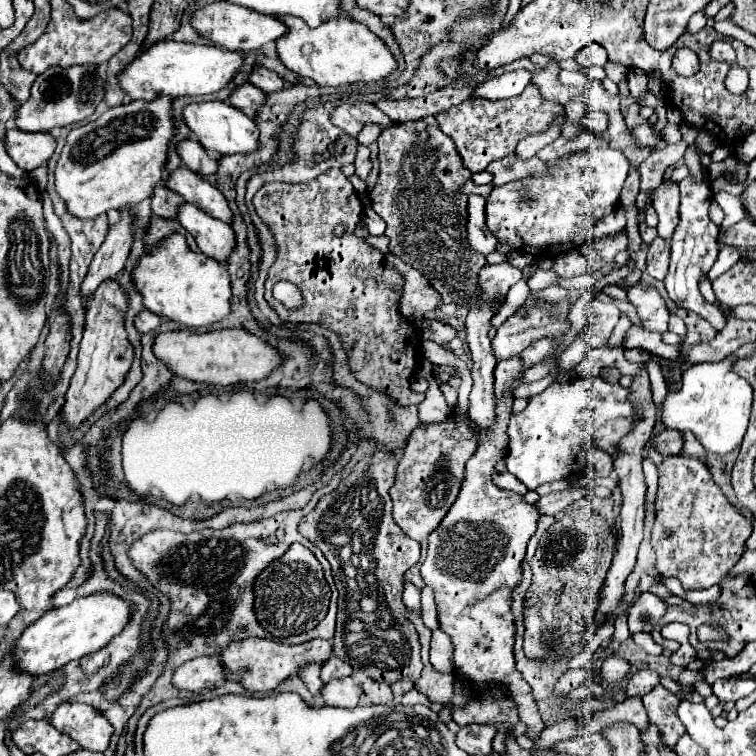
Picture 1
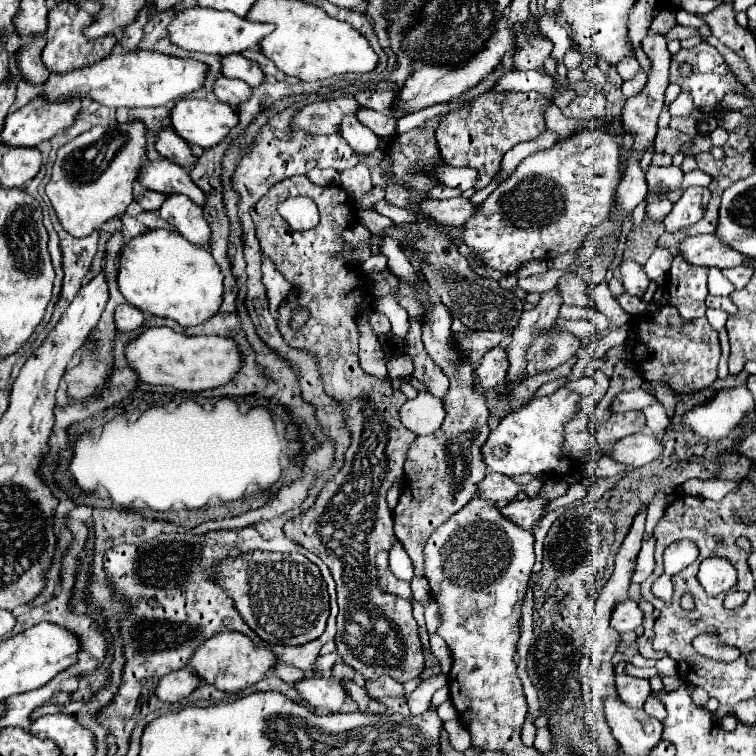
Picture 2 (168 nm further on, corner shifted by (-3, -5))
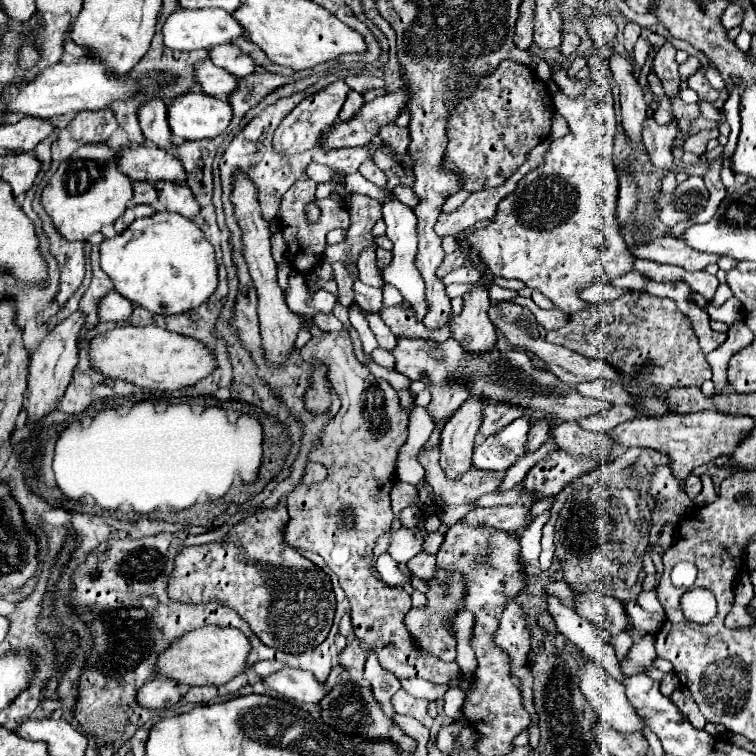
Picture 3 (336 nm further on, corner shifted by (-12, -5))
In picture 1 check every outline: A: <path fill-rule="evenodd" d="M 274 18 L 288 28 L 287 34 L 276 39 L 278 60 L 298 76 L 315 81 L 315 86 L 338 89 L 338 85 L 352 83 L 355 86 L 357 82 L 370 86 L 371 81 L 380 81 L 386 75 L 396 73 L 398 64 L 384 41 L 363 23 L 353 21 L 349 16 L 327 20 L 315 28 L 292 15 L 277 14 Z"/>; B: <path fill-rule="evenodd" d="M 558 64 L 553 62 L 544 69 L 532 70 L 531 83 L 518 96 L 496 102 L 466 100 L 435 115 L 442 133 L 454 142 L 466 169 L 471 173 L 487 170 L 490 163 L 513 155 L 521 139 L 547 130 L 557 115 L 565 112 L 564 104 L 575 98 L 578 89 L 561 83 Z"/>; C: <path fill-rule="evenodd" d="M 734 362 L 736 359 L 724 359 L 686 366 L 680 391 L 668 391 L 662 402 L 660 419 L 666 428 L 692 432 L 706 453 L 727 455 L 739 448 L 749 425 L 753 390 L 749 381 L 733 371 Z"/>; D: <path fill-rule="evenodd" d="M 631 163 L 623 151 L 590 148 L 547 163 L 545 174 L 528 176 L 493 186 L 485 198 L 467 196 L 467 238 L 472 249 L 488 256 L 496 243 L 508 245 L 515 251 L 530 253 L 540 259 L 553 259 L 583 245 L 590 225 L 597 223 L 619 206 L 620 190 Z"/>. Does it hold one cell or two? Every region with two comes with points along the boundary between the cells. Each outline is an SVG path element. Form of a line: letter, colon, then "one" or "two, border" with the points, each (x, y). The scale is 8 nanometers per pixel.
A: one
B: two, border (531, 83), (533, 82), (537, 86), (539, 92), (548, 101), (556, 102), (562, 106)
C: one
D: two, border (486, 198), (484, 205), (485, 226), (491, 232), (496, 242)

